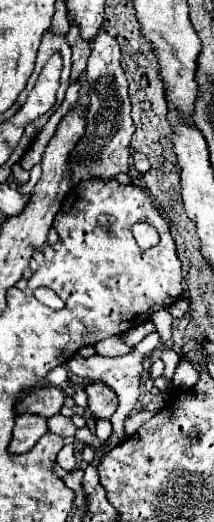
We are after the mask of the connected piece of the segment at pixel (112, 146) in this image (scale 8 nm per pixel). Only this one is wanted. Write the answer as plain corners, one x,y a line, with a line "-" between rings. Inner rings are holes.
99,29
99,35
91,41
91,57
87,63
89,89
89,109
87,109
87,129
77,147
73,149
69,161
73,171
73,183
87,181
91,177
113,179
117,173
127,173
129,167
129,141
135,131
133,119
129,115
131,103
127,97
127,79
121,69
121,55
117,41

